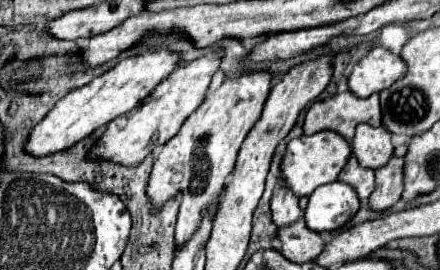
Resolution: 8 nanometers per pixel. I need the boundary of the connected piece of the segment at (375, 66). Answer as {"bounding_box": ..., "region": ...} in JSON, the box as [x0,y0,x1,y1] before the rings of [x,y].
{"bounding_box":[350,47,408,97],"region":[[[374,47],[366,57],[362,57],[350,75],[350,91],[358,97],[370,97],[372,93],[380,93],[388,89],[394,81],[404,77],[408,65],[400,55],[384,47]]]}

